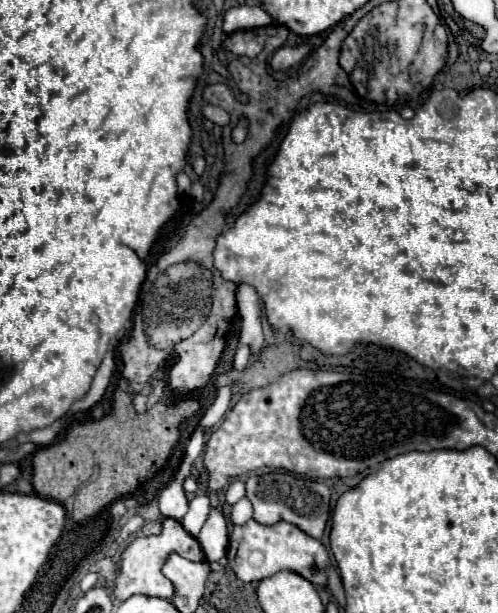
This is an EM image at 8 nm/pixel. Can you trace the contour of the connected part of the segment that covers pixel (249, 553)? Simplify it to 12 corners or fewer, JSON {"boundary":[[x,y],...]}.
{"boundary":[[254,519],[230,533],[240,581],[282,569],[326,585],[326,547],[288,521]]}

